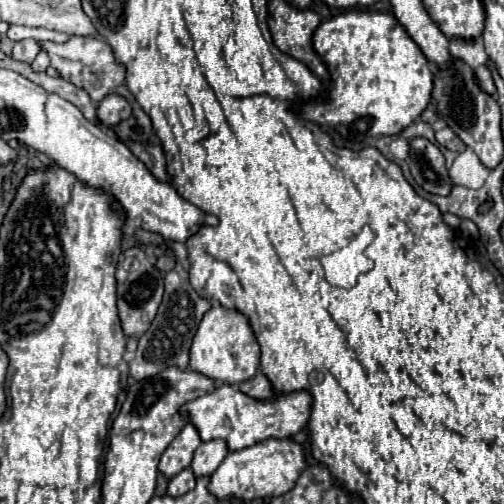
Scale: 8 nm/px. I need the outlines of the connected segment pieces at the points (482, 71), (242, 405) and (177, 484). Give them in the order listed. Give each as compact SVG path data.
M483 65L483 67L477 67L475 69L475 77L477 77L477 83L479 83L479 87L487 93L487 95L497 95L497 91L495 91L495 85L493 85L493 79L491 79L491 73L489 73L489 69Z
M217 385L215 391L205 393L189 403L185 403L179 413L187 417L187 423L191 423L201 441L213 441L223 439L229 447L229 451L251 447L265 439L289 439L291 435L299 433L309 419L311 409L311 395L307 391L295 391L289 395L281 395L275 401L257 401L247 395L243 395L239 389L231 385Z
M183 469L179 475L175 475L175 477L169 481L167 495L169 495L169 497L181 497L181 495L185 495L187 491L191 491L193 487L195 487L195 477L191 475L191 469Z

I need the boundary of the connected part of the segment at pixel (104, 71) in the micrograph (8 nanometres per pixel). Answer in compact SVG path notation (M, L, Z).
M71 37L67 43L53 43L53 41L39 41L39 47L49 55L51 67L55 67L61 79L83 87L93 101L101 101L105 95L111 93L113 87L119 87L125 81L123 65L115 61L115 55L103 39L97 37Z

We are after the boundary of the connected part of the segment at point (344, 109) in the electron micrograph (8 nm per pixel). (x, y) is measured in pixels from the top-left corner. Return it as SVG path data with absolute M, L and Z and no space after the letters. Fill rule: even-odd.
M343 11L317 27L313 47L329 67L331 87L327 89L327 99L305 103L301 115L313 123L333 127L349 141L397 135L431 101L431 65L391 13Z

